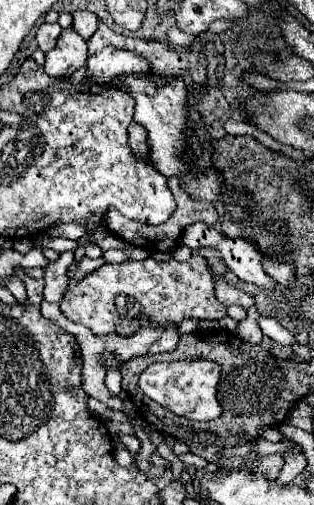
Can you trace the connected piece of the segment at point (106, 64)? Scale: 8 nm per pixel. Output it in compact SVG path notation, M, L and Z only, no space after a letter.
M107 46L102 52L88 56L86 67L87 77L98 82L108 82L120 74L150 72L150 64L144 56L114 46Z

